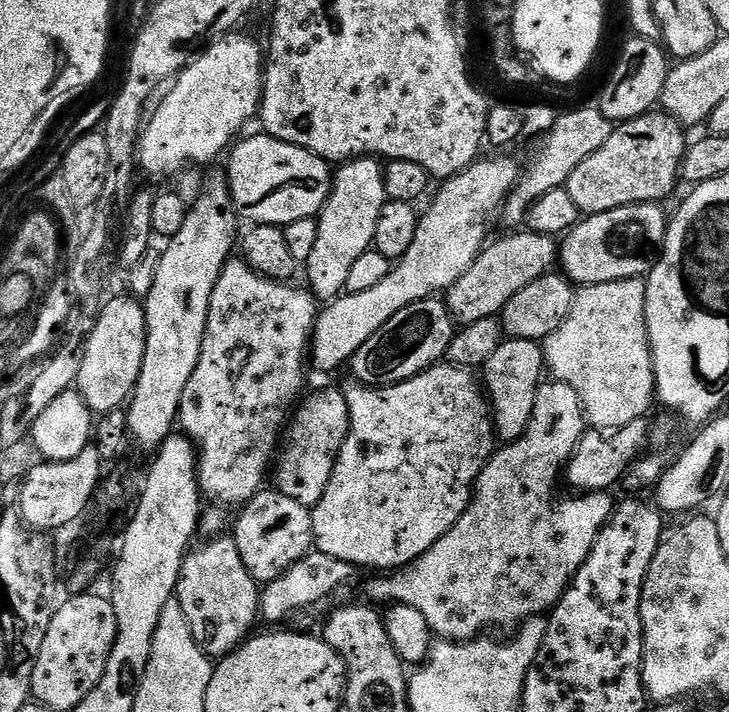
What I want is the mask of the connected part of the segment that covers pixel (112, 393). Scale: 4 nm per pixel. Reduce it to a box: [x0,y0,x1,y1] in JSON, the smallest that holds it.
[75,296,148,414]

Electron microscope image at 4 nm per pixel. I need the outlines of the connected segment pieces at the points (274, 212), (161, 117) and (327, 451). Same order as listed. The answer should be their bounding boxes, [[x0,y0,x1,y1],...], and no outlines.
[[226,134,334,226],[138,30,266,178],[274,388,349,507]]

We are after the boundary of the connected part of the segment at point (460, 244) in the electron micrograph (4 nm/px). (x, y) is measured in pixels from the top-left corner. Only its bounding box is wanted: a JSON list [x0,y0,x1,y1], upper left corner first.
[310,154,522,372]

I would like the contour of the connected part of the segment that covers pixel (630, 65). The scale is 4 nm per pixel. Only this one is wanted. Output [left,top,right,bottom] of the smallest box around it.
[598,38,670,122]

